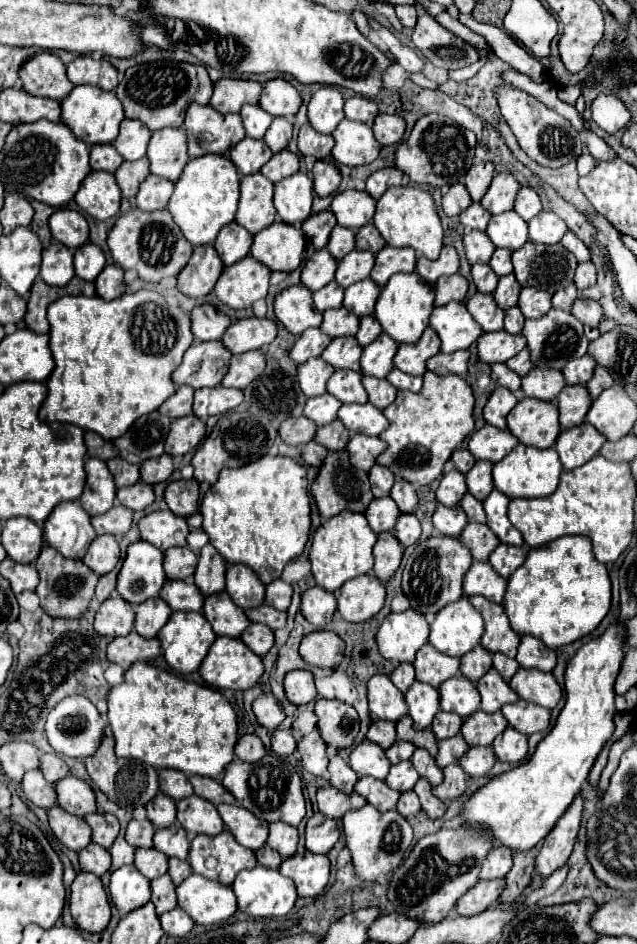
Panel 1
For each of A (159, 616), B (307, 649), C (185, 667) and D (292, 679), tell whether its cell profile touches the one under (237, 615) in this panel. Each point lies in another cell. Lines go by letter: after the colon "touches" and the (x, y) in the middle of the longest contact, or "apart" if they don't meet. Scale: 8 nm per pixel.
A: apart
B: apart
C: touches (209, 623)
D: apart

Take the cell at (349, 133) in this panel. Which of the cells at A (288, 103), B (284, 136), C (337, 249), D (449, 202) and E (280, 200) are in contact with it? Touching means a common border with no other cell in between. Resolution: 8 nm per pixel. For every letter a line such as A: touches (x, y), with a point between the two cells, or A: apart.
A: apart
B: apart
C: apart
D: apart
E: apart

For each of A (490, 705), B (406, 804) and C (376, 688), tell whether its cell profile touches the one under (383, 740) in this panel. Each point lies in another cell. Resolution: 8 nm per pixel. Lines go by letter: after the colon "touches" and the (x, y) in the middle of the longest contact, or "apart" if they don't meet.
A: apart
B: apart
C: touches (385, 719)

